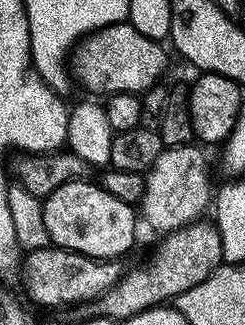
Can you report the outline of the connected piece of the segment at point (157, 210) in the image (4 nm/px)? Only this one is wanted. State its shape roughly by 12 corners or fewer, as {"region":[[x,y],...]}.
{"region":[[196,145],[165,147],[144,175],[139,214],[159,233],[214,203]]}

